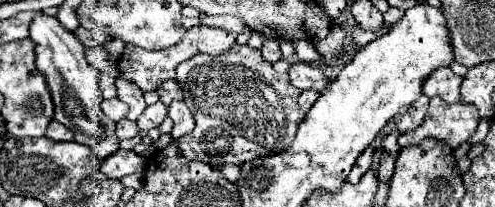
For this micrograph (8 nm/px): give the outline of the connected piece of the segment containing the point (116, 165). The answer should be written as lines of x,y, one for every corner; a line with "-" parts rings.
117,150
117,154
105,158
101,162
101,168
99,168
107,178
123,178
127,174
135,174
135,172
143,172
145,170
145,158
137,156
135,152
131,150

